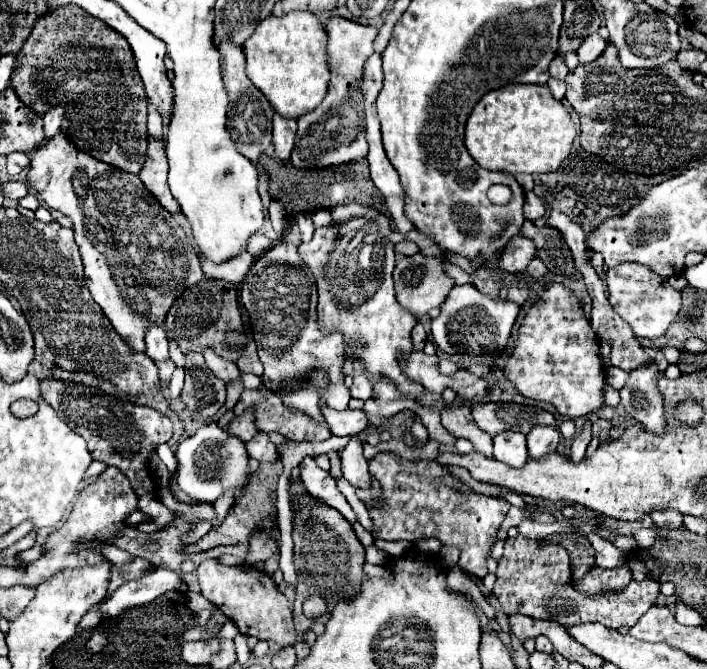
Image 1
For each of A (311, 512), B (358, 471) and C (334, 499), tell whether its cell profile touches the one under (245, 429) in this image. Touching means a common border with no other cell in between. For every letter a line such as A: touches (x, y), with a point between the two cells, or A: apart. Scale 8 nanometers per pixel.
A: apart
B: apart
C: apart

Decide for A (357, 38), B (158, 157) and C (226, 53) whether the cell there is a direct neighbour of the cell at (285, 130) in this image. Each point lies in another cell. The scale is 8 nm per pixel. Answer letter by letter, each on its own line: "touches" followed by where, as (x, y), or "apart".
A: touches (294, 140)
B: apart
C: touches (272, 127)

